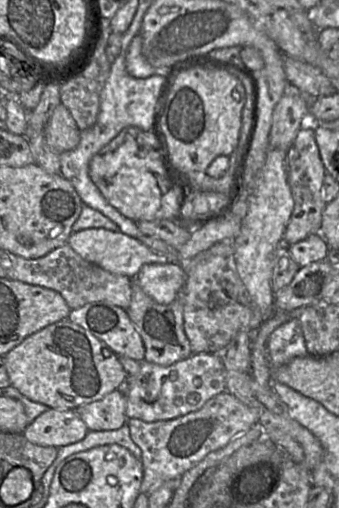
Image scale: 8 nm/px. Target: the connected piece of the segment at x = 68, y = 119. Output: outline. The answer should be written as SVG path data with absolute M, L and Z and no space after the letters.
M60 103L44 128L48 146L57 154L73 150L80 142L80 130L70 111Z

